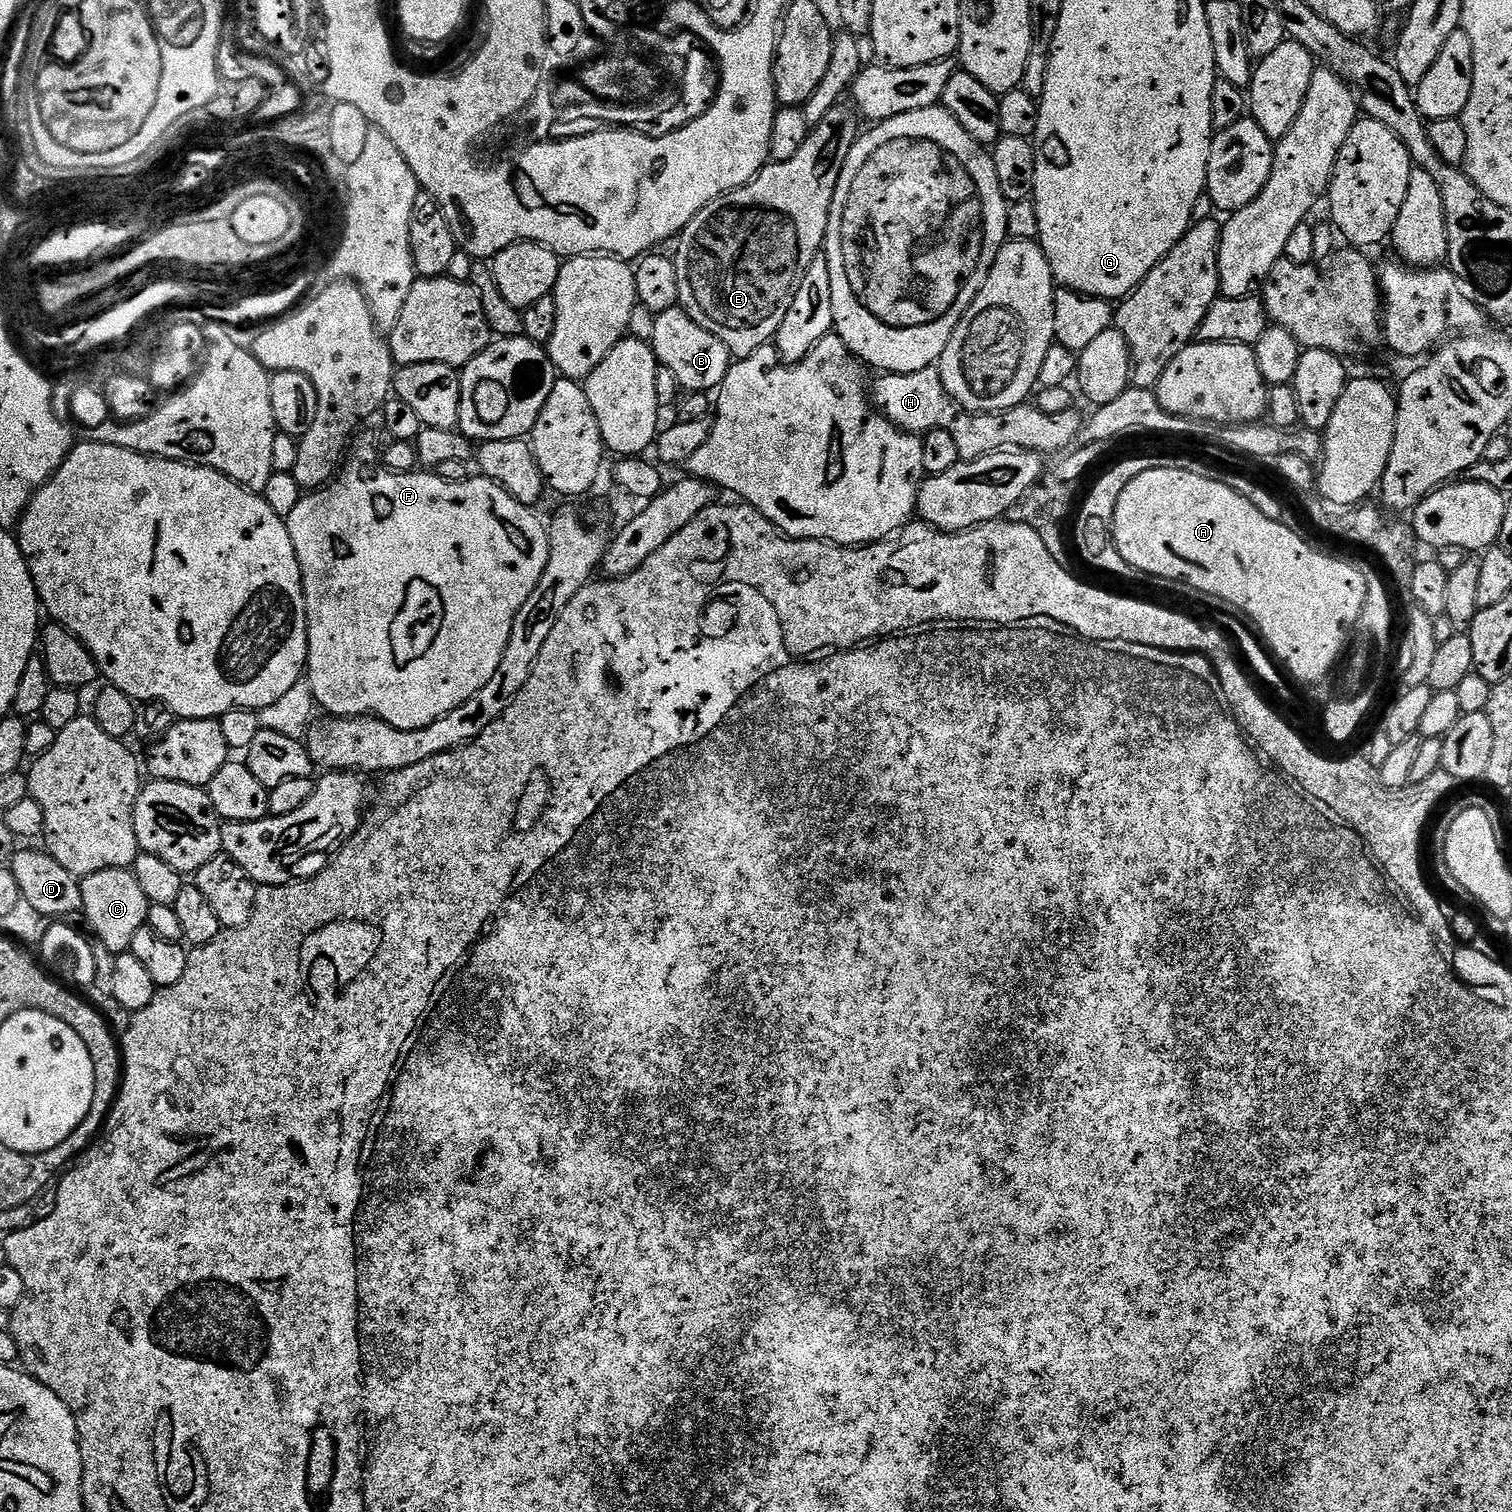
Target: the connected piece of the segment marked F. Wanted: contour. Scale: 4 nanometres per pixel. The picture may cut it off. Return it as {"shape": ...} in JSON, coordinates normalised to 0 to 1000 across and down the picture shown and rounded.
{"shape":[[[237,291],[232,294],[229,300],[226,313],[223,314],[216,324],[206,324],[199,327],[189,342],[192,358],[194,358],[194,366],[200,380],[204,409],[202,448],[210,466],[212,469],[215,468],[215,472],[221,474],[247,474],[263,483],[276,483],[284,480],[290,475],[313,462],[313,459],[316,459],[316,456],[319,456],[319,454],[327,448],[327,443],[332,440],[332,435],[337,425],[337,417],[340,417],[340,409],[343,409],[343,403],[348,401],[348,396],[353,393],[361,377],[362,350],[360,345],[357,345],[350,334],[341,331],[326,317],[310,316],[306,319],[295,319],[295,316],[283,311],[260,312],[253,306],[252,300],[248,293],[246,294],[243,291]]]}

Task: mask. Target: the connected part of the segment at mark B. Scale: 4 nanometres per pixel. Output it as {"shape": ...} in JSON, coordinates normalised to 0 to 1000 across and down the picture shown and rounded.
{"shape":[[[449,202],[434,207],[430,227],[436,243],[443,244],[453,260],[473,260],[480,250],[481,243],[485,240],[485,236],[481,229],[472,224],[470,218],[464,218],[464,216],[462,216],[462,213],[459,213],[459,210],[456,210],[456,208],[454,208]]]}

